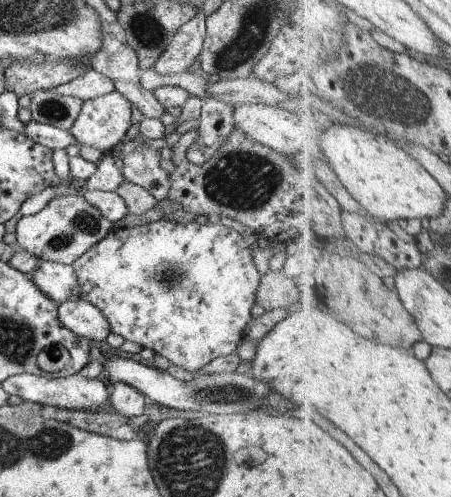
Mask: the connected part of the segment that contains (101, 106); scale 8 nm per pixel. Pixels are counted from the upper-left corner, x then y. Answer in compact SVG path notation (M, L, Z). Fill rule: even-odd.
M113 90L108 94L85 100L82 102L79 113L74 119L72 126L68 129L71 137L78 146L87 145L99 149L102 153L114 151L131 125L129 115L130 103L119 92Z

